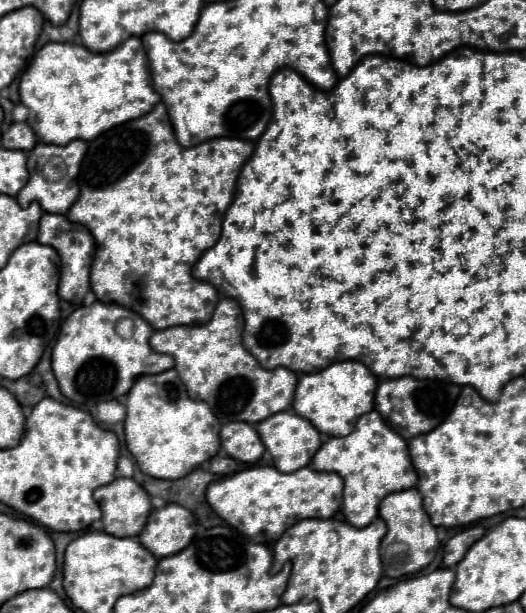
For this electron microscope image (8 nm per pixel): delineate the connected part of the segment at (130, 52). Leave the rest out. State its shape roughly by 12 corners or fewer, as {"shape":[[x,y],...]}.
{"shape":[[136,36],[48,42],[20,76],[38,140],[94,140],[160,102]]}

